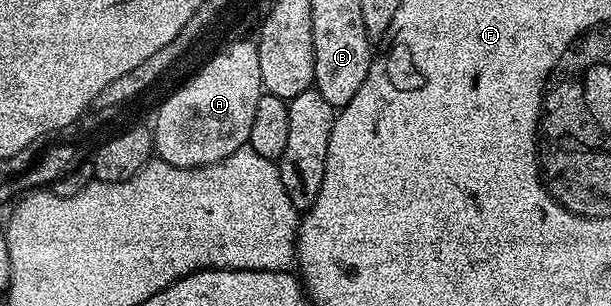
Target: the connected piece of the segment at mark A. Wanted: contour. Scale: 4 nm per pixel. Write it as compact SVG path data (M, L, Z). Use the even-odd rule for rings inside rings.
M238 40L227 43L221 50L212 54L208 60L203 62L201 66L193 74L190 75L182 83L180 90L175 90L163 103L158 103L158 114L156 116L156 124L153 129L153 150L162 161L180 166L186 170L192 170L194 166L208 166L217 160L225 160L225 156L229 156L233 152L237 152L241 147L248 145L247 137L249 136L249 128L253 128L253 112L257 112L257 100L260 94L264 93L263 81L261 80L261 60L259 59L259 48L254 41Z

